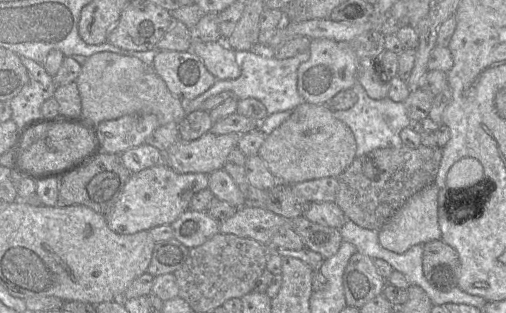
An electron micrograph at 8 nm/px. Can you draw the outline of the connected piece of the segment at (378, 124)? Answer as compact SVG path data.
M357 78L352 89L357 95L357 102L347 110L334 111L334 116L352 130L357 143L356 156L362 156L378 148L403 146L400 132L402 129L412 126L403 102L394 102L389 97L380 100L370 98Z

